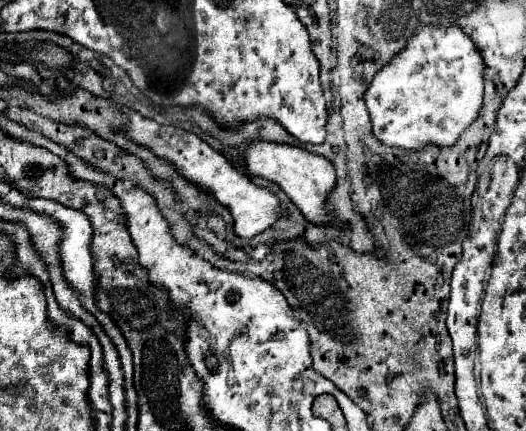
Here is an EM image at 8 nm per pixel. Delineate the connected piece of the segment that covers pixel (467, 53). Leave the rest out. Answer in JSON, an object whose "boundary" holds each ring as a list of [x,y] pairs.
{"boundary":[[[418,24],[406,46],[376,72],[370,88],[364,92],[372,134],[378,136],[378,140],[386,146],[398,146],[406,150],[424,150],[426,146],[452,148],[460,134],[468,130],[478,118],[484,96],[484,70],[486,64],[480,50],[460,26]]]}

